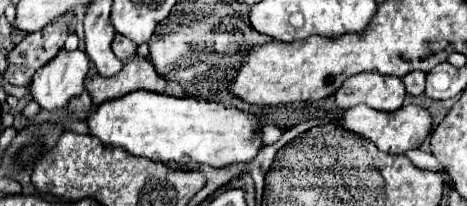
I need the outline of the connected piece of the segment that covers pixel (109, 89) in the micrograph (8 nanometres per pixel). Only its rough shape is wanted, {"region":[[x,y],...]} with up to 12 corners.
{"region":[[141,56],[115,76],[87,76],[99,106],[135,90],[165,92],[153,64]]}

